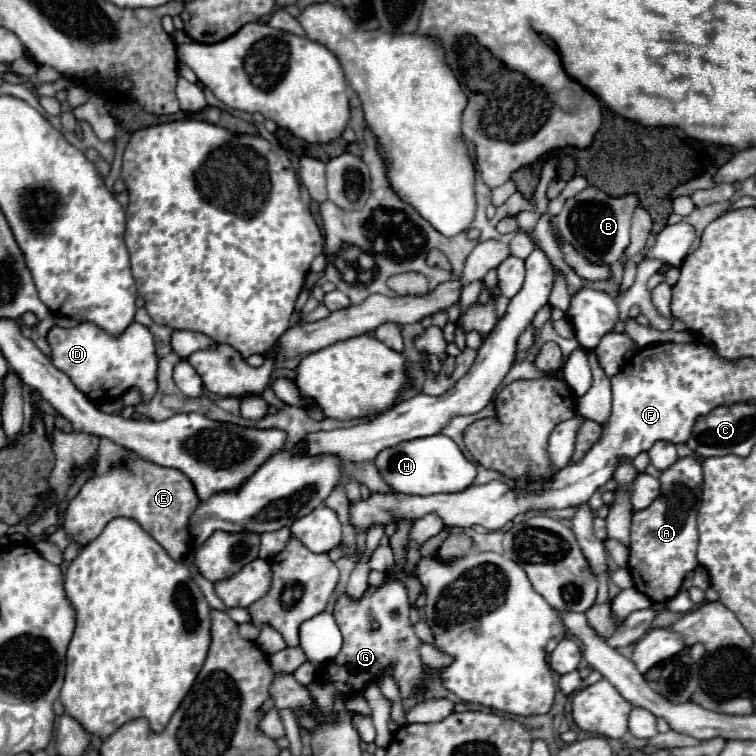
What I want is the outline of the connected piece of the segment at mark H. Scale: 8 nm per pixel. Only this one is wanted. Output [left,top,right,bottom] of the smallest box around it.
[375,433,477,495]

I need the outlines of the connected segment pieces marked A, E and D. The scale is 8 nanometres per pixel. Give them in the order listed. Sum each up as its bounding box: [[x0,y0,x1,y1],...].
[[629,457,703,603],[63,439,197,561],[47,323,159,403]]

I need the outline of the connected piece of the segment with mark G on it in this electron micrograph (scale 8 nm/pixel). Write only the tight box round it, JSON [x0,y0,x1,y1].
[307,581,425,711]

